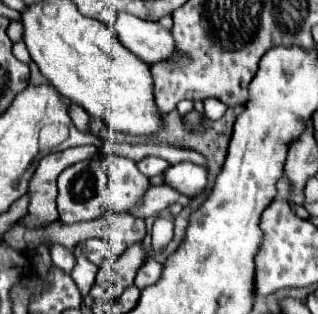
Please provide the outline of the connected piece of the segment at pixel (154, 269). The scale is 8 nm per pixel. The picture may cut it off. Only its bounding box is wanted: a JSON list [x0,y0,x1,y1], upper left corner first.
[135,256,161,290]

